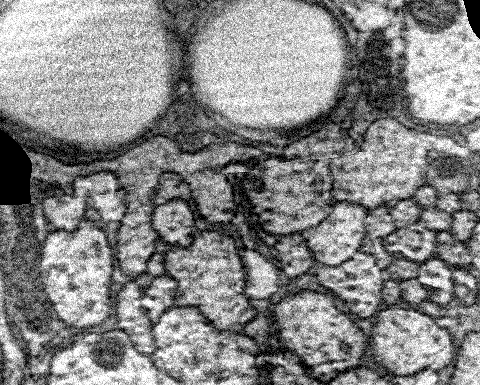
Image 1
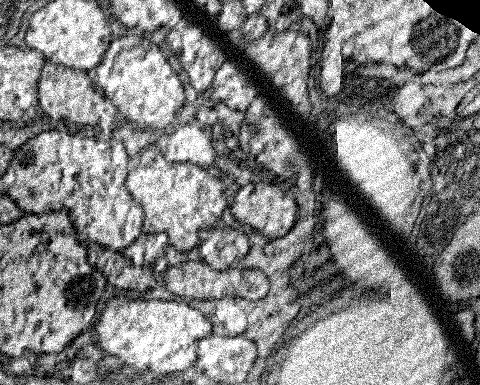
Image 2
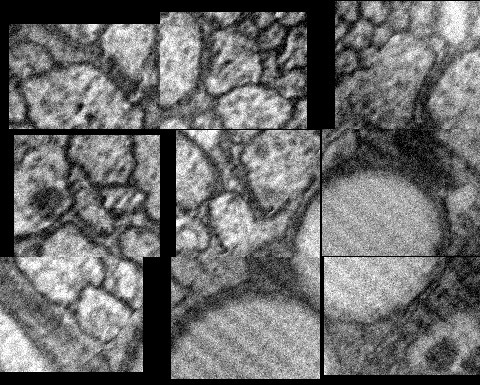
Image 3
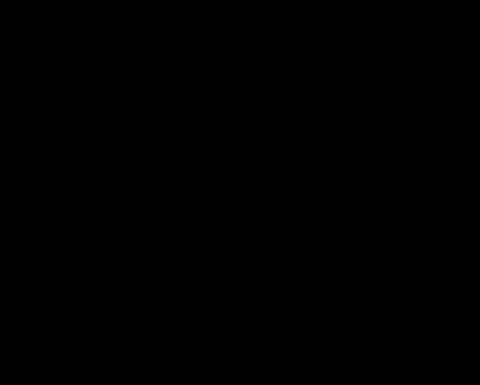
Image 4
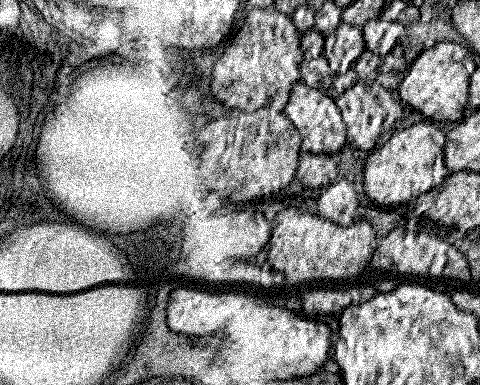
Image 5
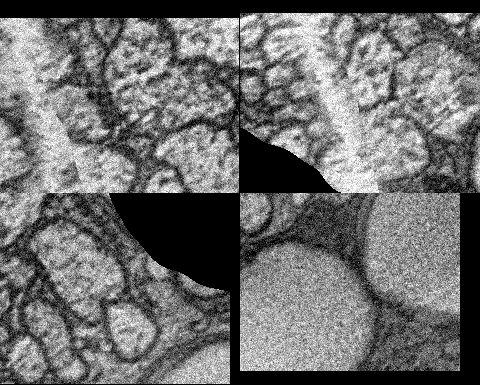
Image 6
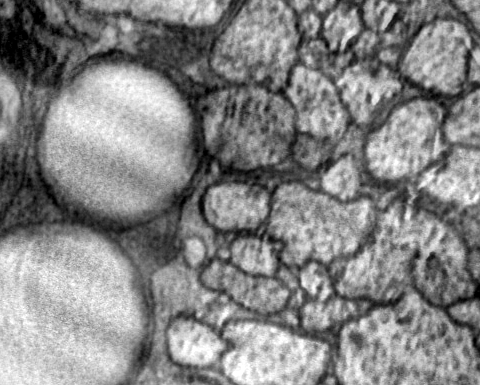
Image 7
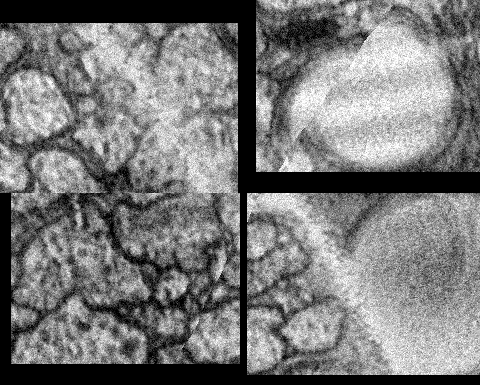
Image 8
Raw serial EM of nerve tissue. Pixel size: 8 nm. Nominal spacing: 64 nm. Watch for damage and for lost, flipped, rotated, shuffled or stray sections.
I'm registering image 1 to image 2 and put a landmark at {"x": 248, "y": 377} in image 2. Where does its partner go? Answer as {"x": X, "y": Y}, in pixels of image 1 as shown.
{"x": 81, "y": 173}

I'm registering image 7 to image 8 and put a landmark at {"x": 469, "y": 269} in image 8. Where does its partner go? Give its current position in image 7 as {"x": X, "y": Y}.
{"x": 20, "y": 307}

